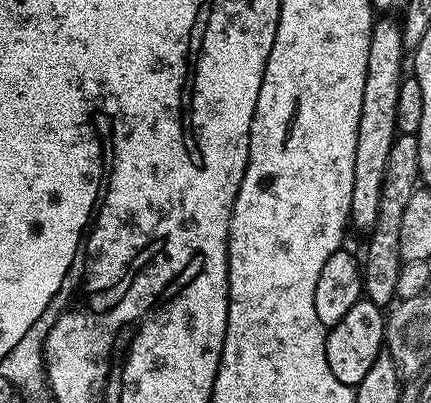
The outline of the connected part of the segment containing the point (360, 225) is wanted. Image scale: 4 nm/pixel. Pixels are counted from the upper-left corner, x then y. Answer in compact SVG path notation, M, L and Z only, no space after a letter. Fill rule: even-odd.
M382 19L370 31L368 47L368 71L364 83L364 99L360 107L360 127L356 139L353 184L348 196L348 221L356 228L369 231L376 223L376 211L380 203L380 183L384 177L384 167L388 163L388 151L398 133L396 127L396 99L400 91L404 73L400 71L404 50L402 31L390 19Z

